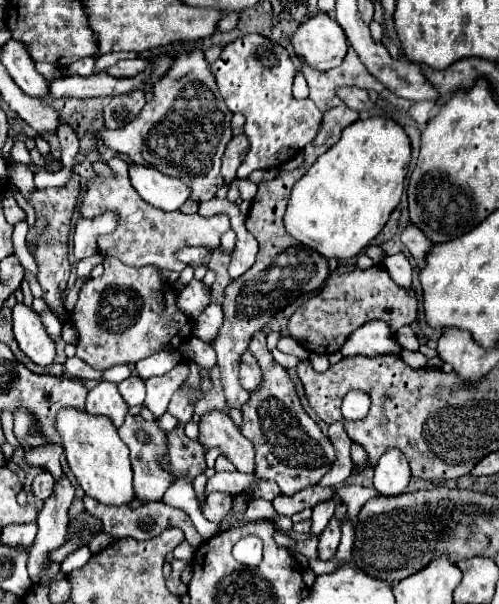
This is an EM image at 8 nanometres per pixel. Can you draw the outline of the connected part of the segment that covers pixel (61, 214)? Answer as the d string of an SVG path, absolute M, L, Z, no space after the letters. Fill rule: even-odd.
M72 173L68 183L64 187L46 187L46 189L34 189L26 201L36 211L36 223L28 231L28 249L36 259L38 265L38 283L44 293L44 301L54 309L54 313L64 313L64 289L70 275L70 263L68 263L68 235L70 235L70 219L76 209L80 195L80 175Z

